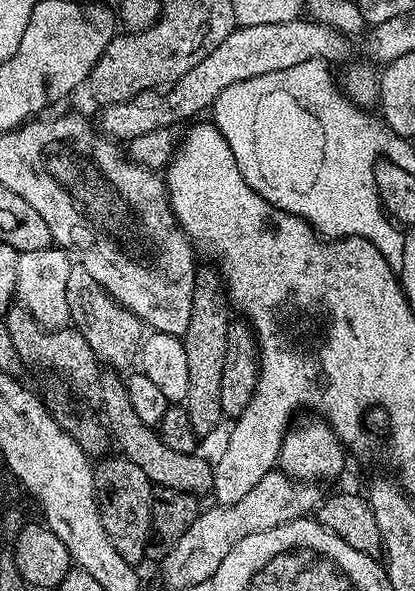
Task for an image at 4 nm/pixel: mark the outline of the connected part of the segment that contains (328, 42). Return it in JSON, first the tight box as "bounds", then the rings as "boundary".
{"bounds":[98,17,349,141],"boundary":[[[307,17],[282,21],[278,25],[237,26],[230,37],[226,37],[226,41],[222,41],[222,45],[218,45],[218,49],[210,53],[210,57],[202,57],[202,61],[198,61],[198,65],[194,65],[190,73],[178,77],[163,89],[143,91],[130,101],[101,106],[98,130],[101,135],[107,135],[113,141],[127,141],[142,137],[142,133],[154,133],[154,129],[176,127],[184,122],[187,124],[199,116],[196,115],[199,111],[207,112],[218,93],[222,93],[222,89],[230,89],[230,85],[246,81],[250,77],[262,77],[262,73],[294,69],[294,65],[302,65],[315,59],[337,65],[336,63],[347,57],[348,43],[349,36],[344,32],[335,31],[333,27]]]}

